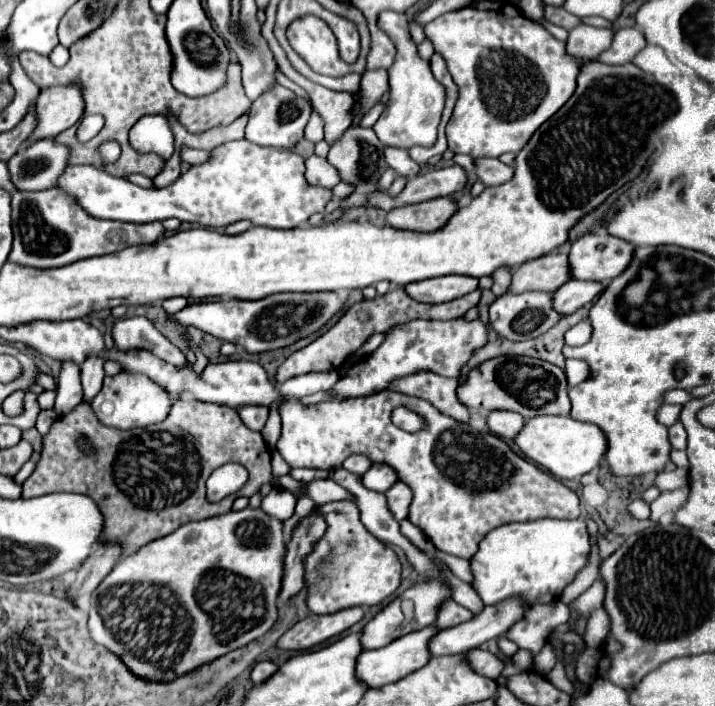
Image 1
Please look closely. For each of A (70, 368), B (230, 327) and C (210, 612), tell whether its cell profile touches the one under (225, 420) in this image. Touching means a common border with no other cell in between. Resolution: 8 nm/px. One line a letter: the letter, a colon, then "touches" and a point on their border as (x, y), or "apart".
A: touches (70, 410)
B: apart
C: touches (178, 528)

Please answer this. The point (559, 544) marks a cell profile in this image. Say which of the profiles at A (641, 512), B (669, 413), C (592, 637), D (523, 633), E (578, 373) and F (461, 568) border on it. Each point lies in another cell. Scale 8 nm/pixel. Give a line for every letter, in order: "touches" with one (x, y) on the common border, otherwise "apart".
A: apart
B: apart
C: apart
D: touches (543, 603)
E: apart
F: touches (472, 572)

